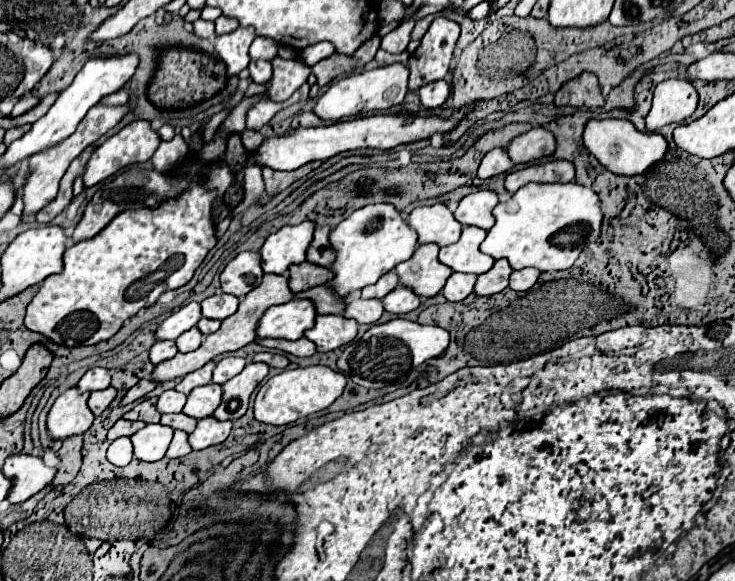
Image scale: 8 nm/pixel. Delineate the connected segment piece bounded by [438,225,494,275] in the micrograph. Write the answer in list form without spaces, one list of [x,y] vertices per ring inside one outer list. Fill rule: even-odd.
[[[468,225],[462,229],[462,237],[456,243],[440,249],[438,259],[452,271],[474,273],[474,275],[486,273],[492,267],[494,259],[490,255],[480,253],[480,243],[484,241],[484,237],[486,237],[484,229]]]

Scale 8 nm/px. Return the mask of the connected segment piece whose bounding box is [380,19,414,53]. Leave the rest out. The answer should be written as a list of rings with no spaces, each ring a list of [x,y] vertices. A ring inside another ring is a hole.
[[[414,19],[410,21],[404,21],[402,25],[398,25],[394,31],[390,31],[388,35],[382,37],[380,41],[380,47],[388,53],[400,53],[408,47],[408,41],[410,41],[410,31],[414,27]]]

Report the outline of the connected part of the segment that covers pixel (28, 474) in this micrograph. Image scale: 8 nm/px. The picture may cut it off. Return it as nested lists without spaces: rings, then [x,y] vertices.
[[[12,453],[8,455],[2,473],[14,479],[12,491],[8,495],[10,505],[22,503],[40,489],[44,489],[56,475],[58,469],[50,469],[42,457],[34,453]]]

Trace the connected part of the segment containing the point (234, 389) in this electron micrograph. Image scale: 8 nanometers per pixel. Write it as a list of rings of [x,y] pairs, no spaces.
[[[248,363],[238,375],[228,379],[222,385],[222,389],[224,389],[222,403],[214,411],[214,417],[220,421],[240,419],[248,409],[248,401],[250,401],[252,391],[268,375],[268,371],[270,371],[268,363]]]

